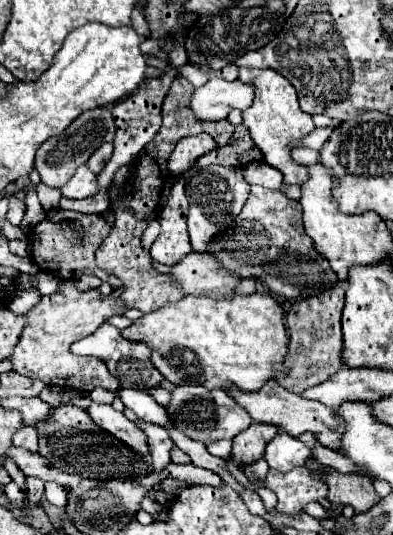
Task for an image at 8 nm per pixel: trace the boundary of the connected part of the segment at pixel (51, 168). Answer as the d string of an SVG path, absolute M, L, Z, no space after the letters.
M100 107L94 111L84 111L74 123L70 123L64 129L64 133L50 137L36 151L36 171L40 173L42 183L48 187L58 187L58 189L62 185L66 185L66 181L70 181L70 177L74 175L74 169L78 169L78 165L84 165L102 143L114 141L114 133L116 133L116 125L114 125L114 117L112 117L110 109Z

